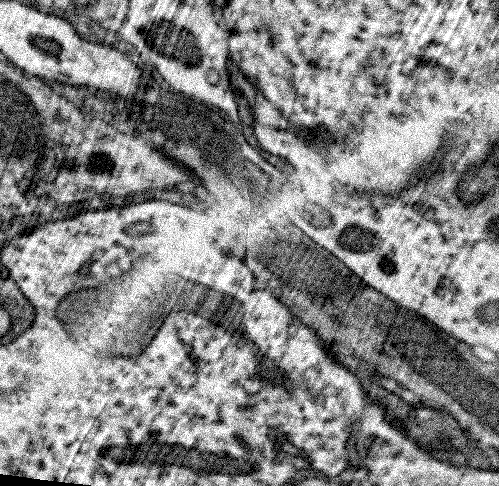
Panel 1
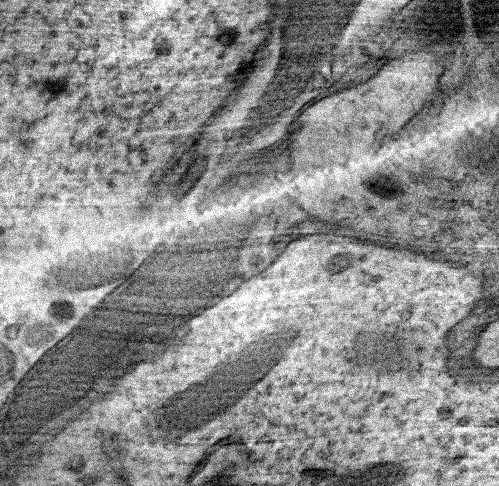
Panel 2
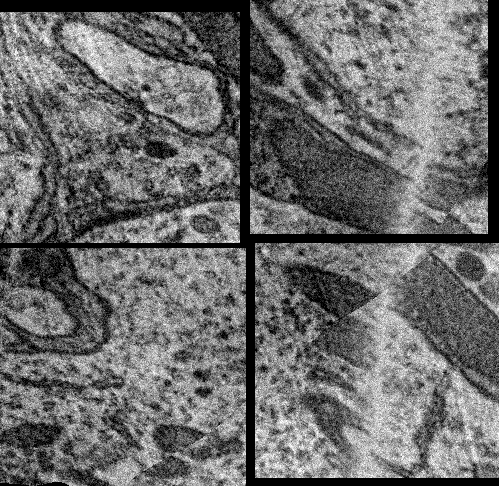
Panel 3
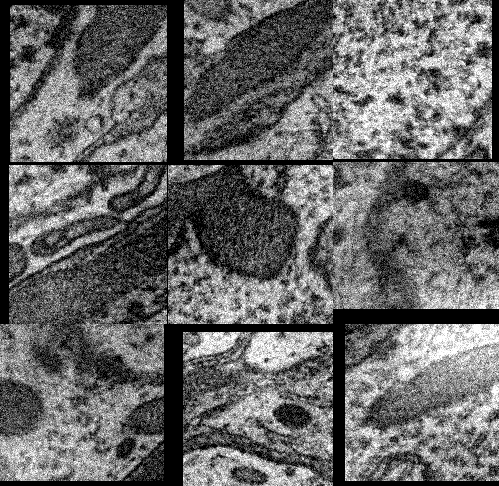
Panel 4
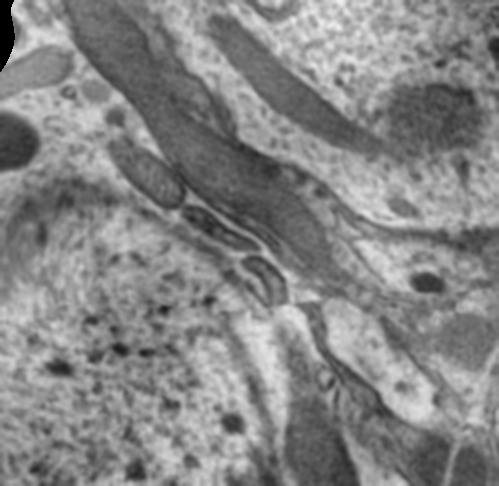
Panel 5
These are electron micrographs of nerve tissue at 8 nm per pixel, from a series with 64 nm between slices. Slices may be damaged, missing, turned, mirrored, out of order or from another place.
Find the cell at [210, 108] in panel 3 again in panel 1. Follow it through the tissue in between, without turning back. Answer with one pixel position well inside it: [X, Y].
[75, 62]

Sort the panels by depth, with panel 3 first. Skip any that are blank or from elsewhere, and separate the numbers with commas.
3, 2, 5, 4, 1

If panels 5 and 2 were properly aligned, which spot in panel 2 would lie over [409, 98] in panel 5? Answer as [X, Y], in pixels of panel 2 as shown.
[356, 365]

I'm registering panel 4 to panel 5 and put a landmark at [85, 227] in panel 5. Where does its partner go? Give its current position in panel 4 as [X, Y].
[109, 356]

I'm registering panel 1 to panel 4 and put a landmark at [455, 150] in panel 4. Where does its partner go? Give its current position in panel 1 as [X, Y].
[265, 111]

